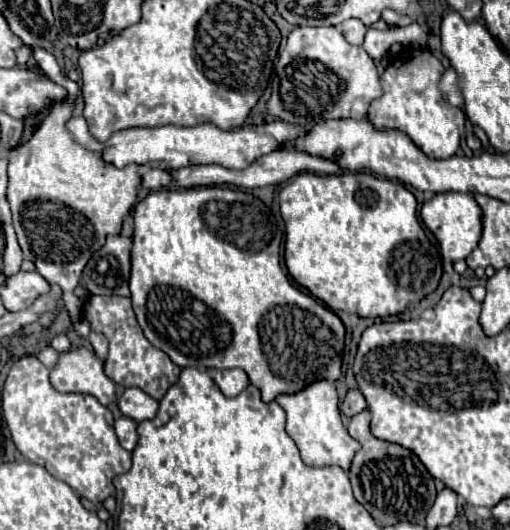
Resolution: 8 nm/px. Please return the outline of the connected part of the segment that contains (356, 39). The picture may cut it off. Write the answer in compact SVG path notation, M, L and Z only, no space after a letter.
M350 18L350 20L342 22L342 34L350 44L362 44L364 34L366 34L366 26L360 20Z

